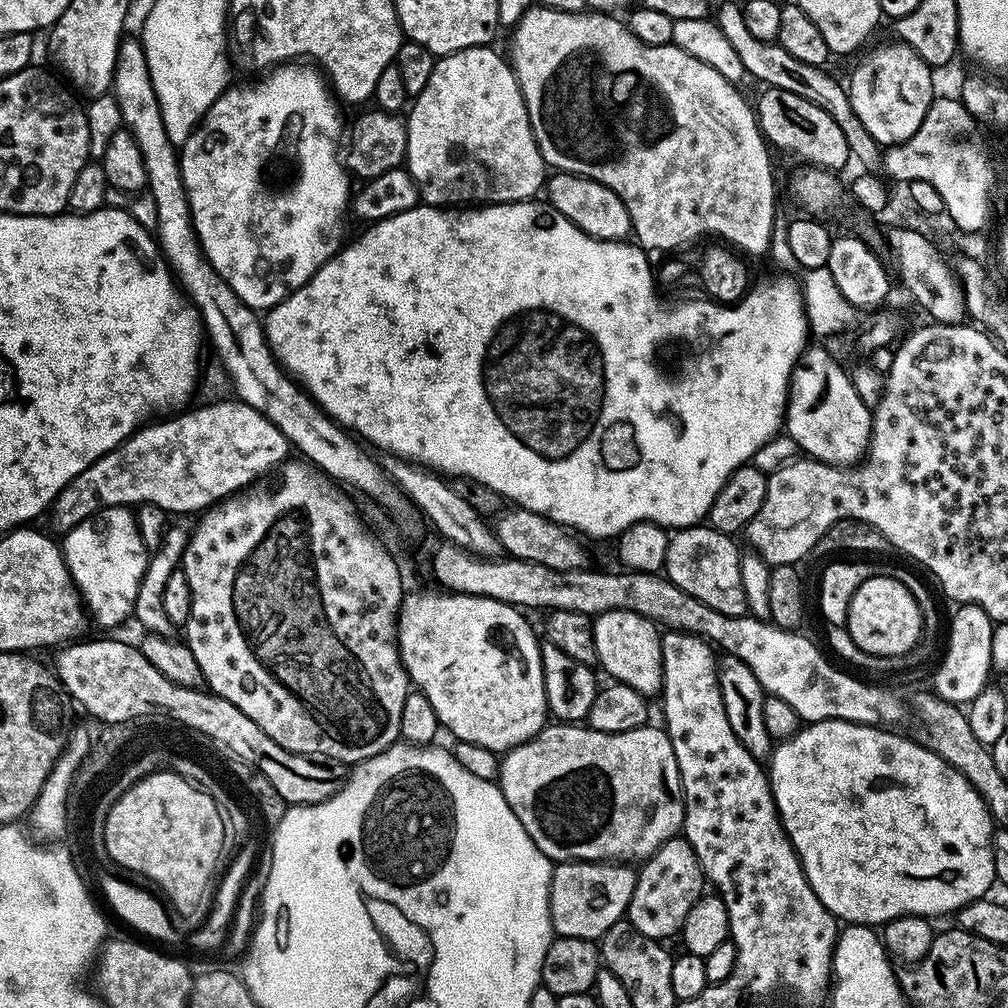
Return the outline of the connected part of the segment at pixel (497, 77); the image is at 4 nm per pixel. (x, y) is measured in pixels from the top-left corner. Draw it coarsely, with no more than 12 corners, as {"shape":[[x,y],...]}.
{"shape":[[495,47],[437,59],[407,113],[428,206],[531,200],[546,165]]}

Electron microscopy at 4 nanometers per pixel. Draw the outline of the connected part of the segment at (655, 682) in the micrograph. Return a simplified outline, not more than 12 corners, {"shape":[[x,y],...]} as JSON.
{"shape":[[623,608],[592,621],[599,667],[646,698],[664,686],[661,629]]}

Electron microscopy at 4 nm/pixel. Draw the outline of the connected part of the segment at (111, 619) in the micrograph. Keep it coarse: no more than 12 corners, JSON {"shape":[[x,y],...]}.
{"shape":[[131,507],[102,508],[62,540],[104,628],[133,615],[148,565]]}

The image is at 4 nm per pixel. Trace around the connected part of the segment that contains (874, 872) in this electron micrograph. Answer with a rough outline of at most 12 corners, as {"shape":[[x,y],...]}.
{"shape":[[817,720],[766,771],[849,925],[997,883],[987,802],[931,747]]}

